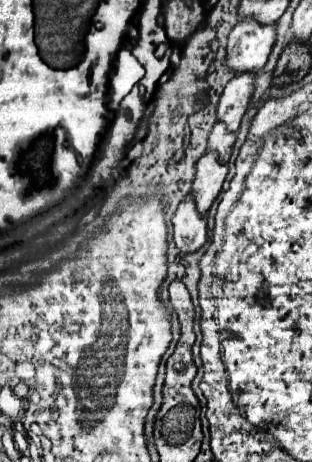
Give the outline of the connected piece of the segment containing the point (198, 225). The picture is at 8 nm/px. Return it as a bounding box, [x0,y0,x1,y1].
[174,195,206,253]

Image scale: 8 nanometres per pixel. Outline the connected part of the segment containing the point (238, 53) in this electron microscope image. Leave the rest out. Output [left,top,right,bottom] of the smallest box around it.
[224,19,274,75]

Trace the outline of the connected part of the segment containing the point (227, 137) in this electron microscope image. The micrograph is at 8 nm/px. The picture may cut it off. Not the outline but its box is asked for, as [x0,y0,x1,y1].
[208,123,236,163]

